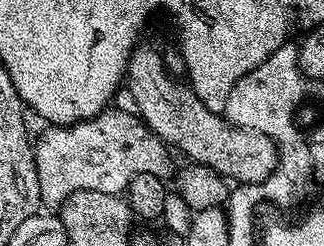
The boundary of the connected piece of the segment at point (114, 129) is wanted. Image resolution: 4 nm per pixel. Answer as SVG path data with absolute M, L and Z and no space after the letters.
M107 108L98 117L90 118L86 122L75 122L73 126L47 125L46 131L36 138L33 143L34 163L40 180L42 200L47 207L61 207L62 203L68 202L76 192L85 190L121 195L132 180L132 176L140 176L140 172L152 172L152 176L161 179L166 176L169 151L158 135L149 129L137 113L129 109L114 109Z

